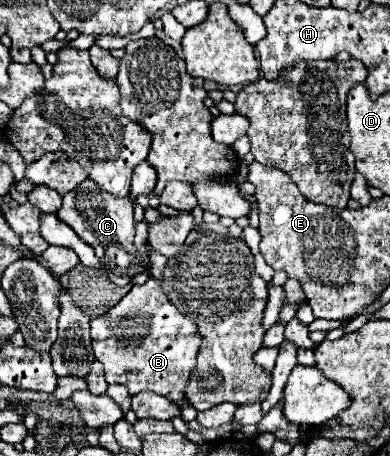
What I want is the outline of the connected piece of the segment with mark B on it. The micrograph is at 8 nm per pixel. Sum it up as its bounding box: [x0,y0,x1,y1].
[90,279,200,401]

